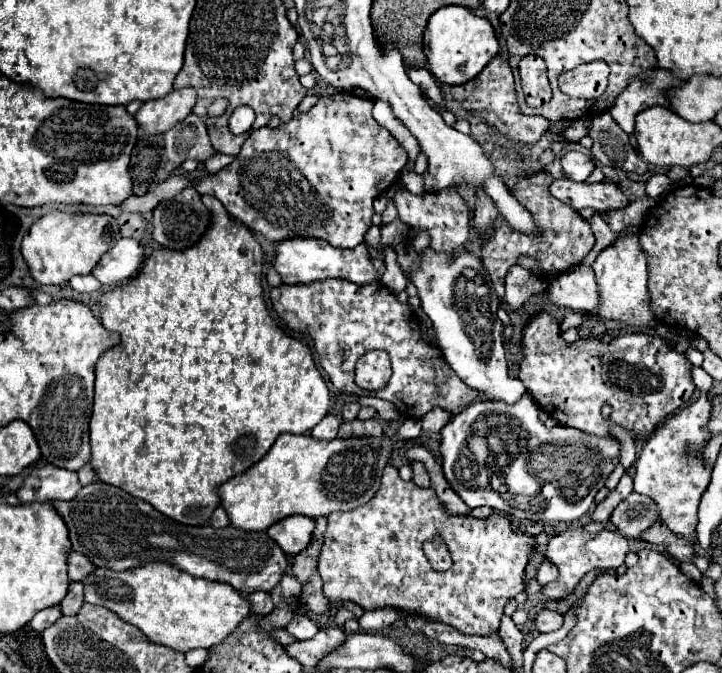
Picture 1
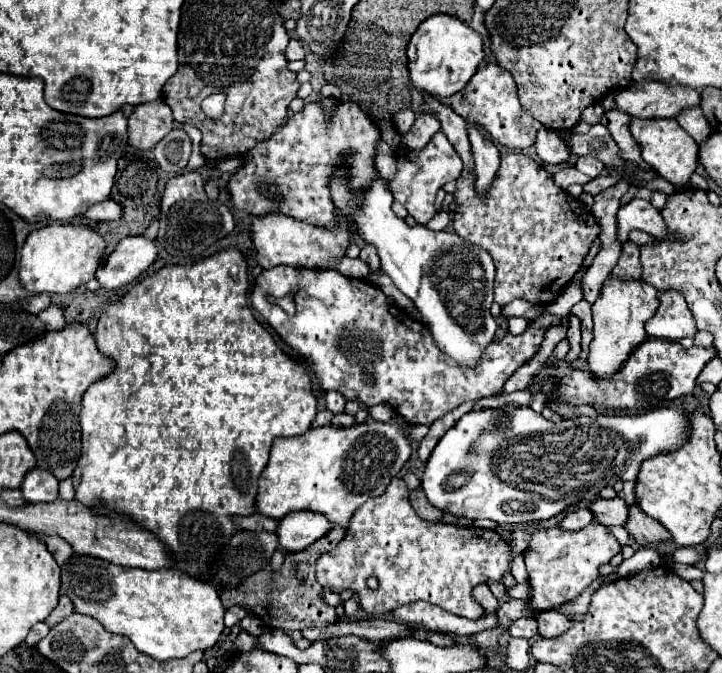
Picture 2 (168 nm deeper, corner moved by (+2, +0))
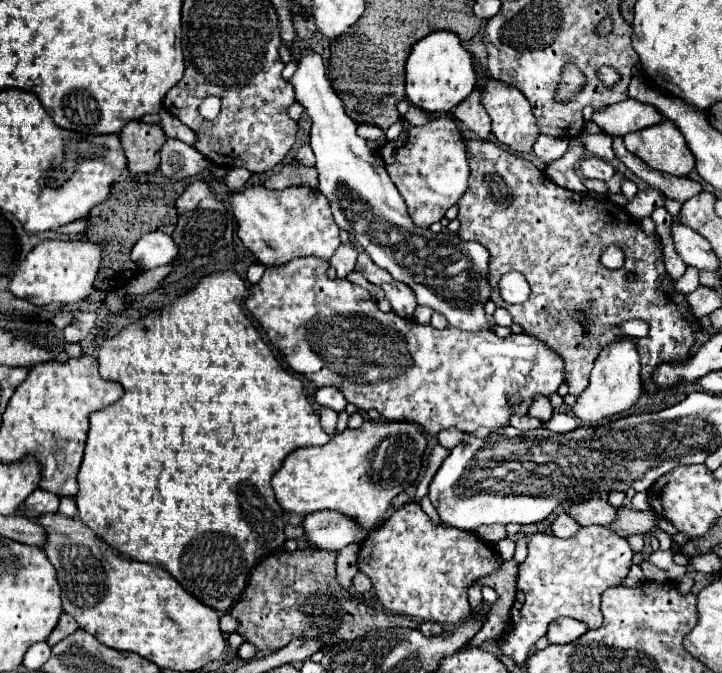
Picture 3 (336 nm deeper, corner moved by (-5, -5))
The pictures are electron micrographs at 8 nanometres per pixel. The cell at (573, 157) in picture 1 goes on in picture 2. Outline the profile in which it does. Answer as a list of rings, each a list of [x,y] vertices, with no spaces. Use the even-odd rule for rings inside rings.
[[[579,157],[577,163],[575,163],[575,167],[577,167],[581,173],[589,175],[589,177],[597,177],[597,175],[601,175],[603,169],[605,169],[605,165],[603,165],[599,159],[595,159],[595,157]]]

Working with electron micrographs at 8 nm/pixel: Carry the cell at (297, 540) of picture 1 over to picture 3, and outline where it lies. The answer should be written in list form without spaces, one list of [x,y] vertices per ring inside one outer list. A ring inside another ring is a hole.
[[[316,512],[308,514],[302,520],[304,538],[312,548],[320,550],[342,550],[352,542],[362,542],[368,532],[360,532],[348,516],[340,516],[340,512]]]

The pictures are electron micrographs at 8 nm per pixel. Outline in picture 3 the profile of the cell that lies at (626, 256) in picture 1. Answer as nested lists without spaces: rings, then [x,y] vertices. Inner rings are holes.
[[[622,336],[622,338],[606,344],[594,362],[594,368],[590,374],[590,384],[578,396],[578,402],[572,408],[572,412],[586,424],[596,424],[598,420],[602,420],[606,416],[614,416],[614,414],[628,410],[630,406],[636,404],[638,396],[642,394],[640,368],[642,366],[640,366],[640,352],[638,352],[636,340]]]

